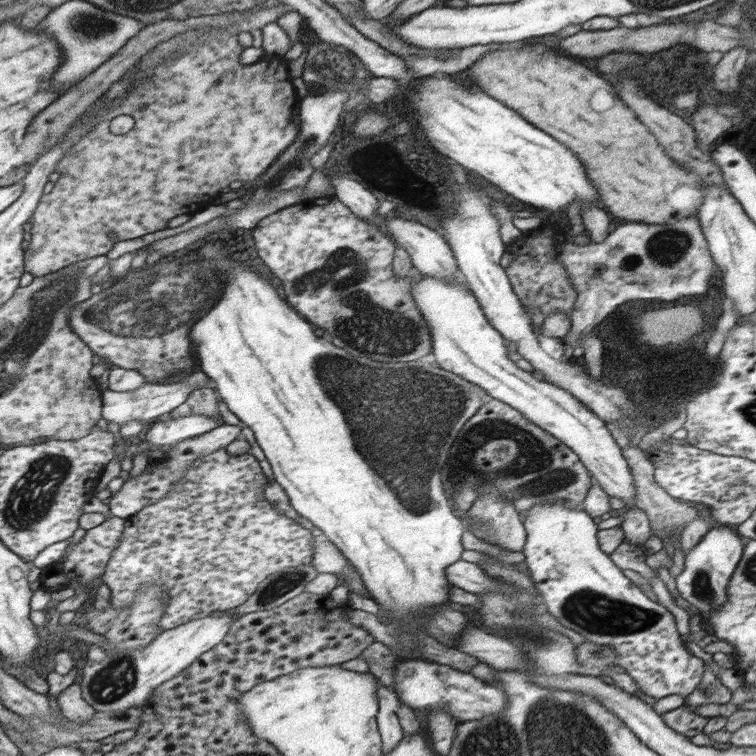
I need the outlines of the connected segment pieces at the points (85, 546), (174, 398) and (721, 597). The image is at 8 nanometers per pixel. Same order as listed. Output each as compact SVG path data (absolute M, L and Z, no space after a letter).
M120 517L106 518L102 524L90 528L86 531L84 538L66 548L62 557L57 563L52 563L48 567L41 570L39 580L46 591L58 591L68 586L76 586L81 582L81 586L86 588L93 588L99 585L102 581L102 575L106 571L106 563L110 562L110 557L112 557L112 551L114 548L118 547L120 543L120 537L124 533L125 522L127 520Z
M197 369L190 374L188 373L185 380L175 382L175 384L168 384L167 382L157 384L146 383L142 384L137 390L130 390L129 392L114 392L108 389L101 394L103 400L101 416L107 422L116 422L120 426L129 420L138 420L148 427L152 422L168 417L169 412L180 406L192 391L205 387L214 389L214 384L204 372Z
M724 524L710 528L702 540L684 554L685 563L682 572L675 578L676 587L682 599L700 610L700 614L707 617L720 606L728 603L728 584L743 555L744 547L736 530Z

